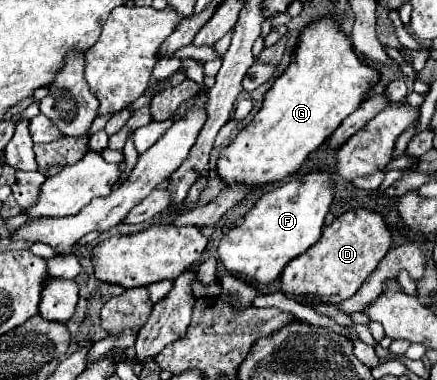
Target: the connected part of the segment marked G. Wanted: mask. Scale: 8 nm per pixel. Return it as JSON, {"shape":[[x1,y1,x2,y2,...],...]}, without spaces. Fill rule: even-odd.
{"shape":[[320,18,302,30,294,60,266,92,264,104,254,120,238,132,232,144,222,148,216,174,226,184,246,186,266,186,296,174,306,158,362,104,368,90,372,90,378,80,380,72,356,58,338,22]]}

